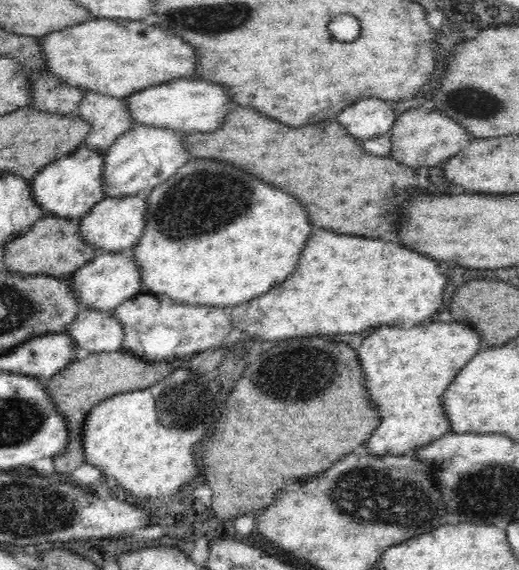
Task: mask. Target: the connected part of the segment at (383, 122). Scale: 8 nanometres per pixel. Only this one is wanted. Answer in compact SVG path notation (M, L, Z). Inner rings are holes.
M364 98L340 114L344 128L358 140L370 140L392 130L396 122L395 108L384 100Z

